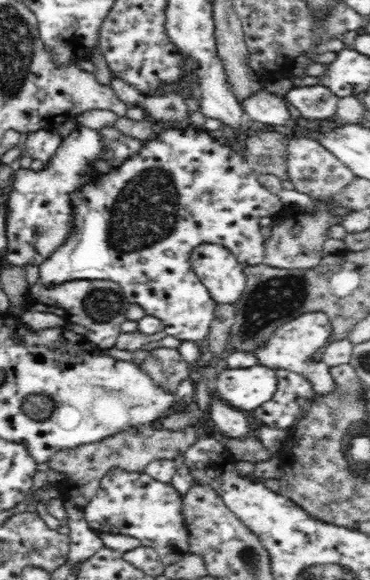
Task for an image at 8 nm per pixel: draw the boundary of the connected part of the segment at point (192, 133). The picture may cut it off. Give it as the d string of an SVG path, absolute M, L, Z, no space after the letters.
M164 126L158 129L158 135L151 141L146 141L144 146L140 148L134 156L124 160L118 168L113 168L107 174L100 174L100 178L96 180L88 180L88 184L82 184L72 194L72 211L74 211L74 220L72 220L72 230L68 234L68 238L64 240L64 244L60 244L58 248L43 264L40 264L39 282L46 288L71 282L72 280L110 280L112 283L118 284L128 302L137 304L144 309L146 315L160 319L168 330L168 335L177 338L179 341L194 342L203 344L208 338L212 319L215 319L215 311L217 303L210 297L206 286L200 282L189 260L192 250L196 246L202 244L221 244L225 246L238 259L243 266L256 266L264 264L265 257L265 238L260 233L259 220L262 216L274 216L284 207L282 199L273 192L268 191L264 186L258 183L256 179L258 173L245 161L242 154L238 153L233 145L221 140L218 134L213 134L203 129L194 128L192 126L184 129L174 129L170 126Z

